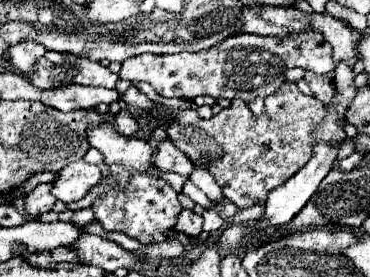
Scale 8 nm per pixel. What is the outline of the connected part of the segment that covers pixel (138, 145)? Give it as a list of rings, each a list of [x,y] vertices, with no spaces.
[[[101,120],[87,130],[87,140],[105,156],[105,164],[123,162],[129,168],[145,172],[149,168],[151,146],[141,138],[121,136],[109,120]]]

